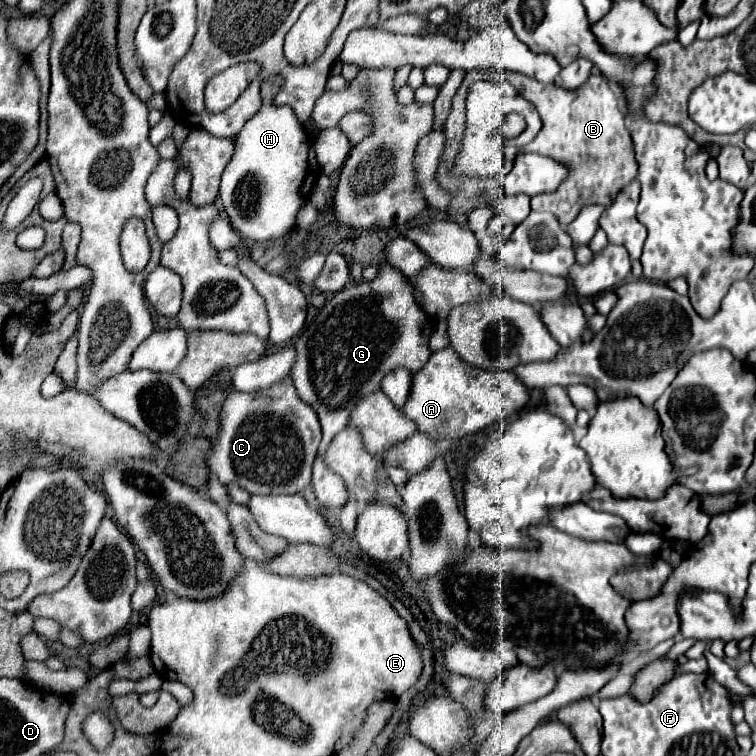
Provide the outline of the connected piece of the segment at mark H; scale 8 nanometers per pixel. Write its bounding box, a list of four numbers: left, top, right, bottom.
[219,103,319,241]

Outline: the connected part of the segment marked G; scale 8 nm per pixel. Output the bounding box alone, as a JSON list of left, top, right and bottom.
[291,263,433,453]

